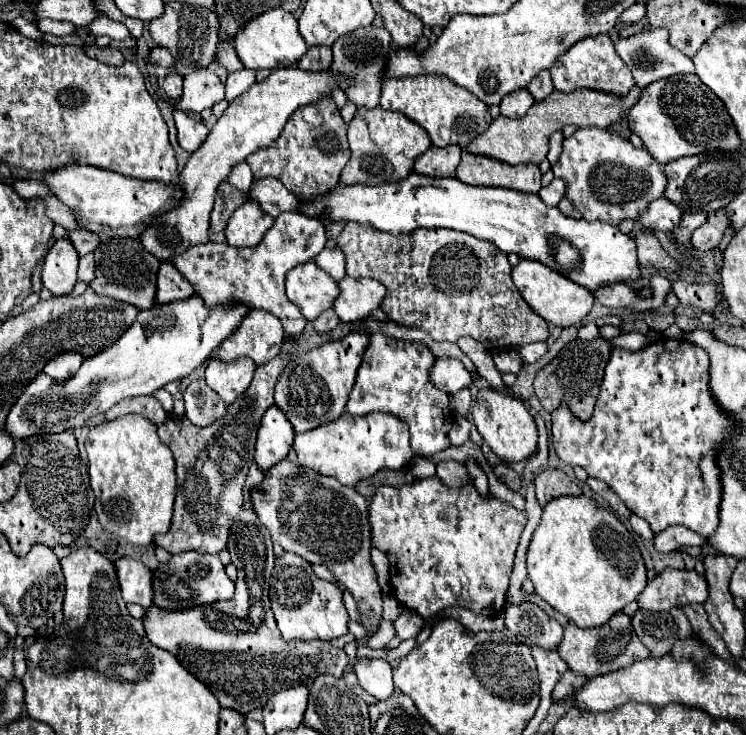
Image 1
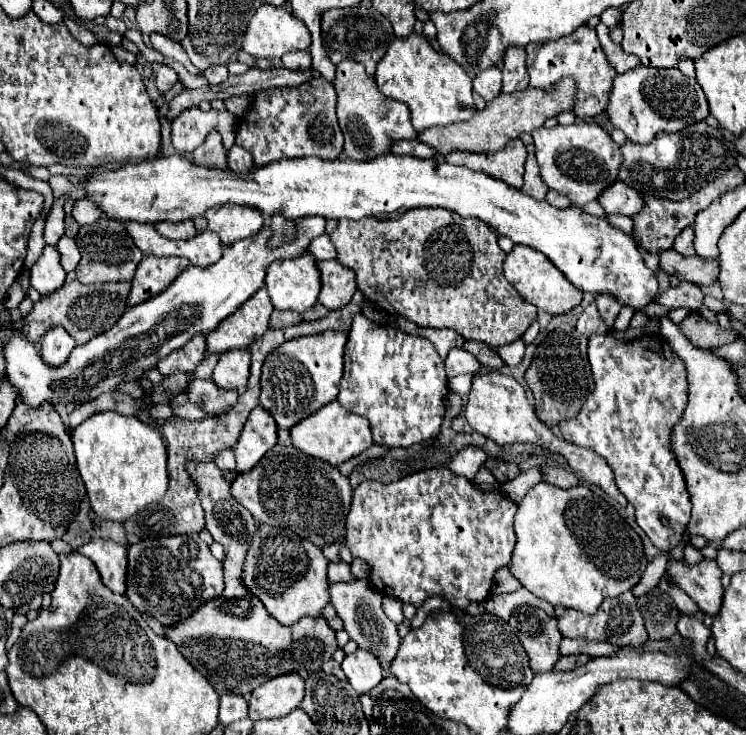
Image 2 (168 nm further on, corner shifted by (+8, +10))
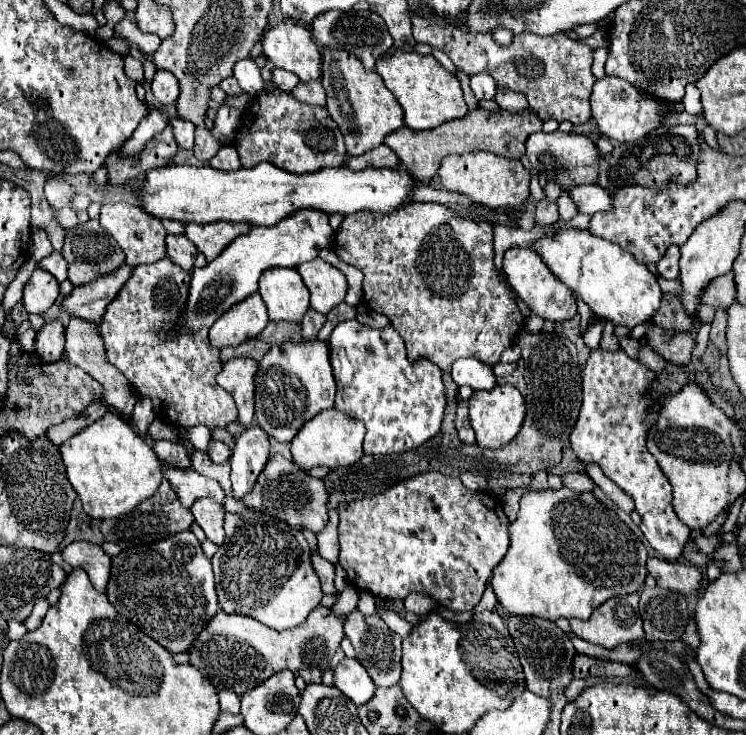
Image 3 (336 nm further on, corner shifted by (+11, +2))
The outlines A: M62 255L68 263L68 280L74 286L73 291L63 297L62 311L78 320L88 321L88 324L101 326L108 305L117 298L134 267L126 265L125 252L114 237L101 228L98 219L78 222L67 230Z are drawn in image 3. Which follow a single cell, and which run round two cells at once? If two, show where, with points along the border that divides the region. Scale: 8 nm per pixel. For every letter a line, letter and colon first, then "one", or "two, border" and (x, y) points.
A: two, border (125, 265), (123, 264), (115, 272), (74, 287)

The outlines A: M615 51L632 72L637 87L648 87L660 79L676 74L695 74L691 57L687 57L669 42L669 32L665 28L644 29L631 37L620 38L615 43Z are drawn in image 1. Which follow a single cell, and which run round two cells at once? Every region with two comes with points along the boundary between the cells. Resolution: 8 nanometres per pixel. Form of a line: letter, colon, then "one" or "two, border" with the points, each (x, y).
A: one

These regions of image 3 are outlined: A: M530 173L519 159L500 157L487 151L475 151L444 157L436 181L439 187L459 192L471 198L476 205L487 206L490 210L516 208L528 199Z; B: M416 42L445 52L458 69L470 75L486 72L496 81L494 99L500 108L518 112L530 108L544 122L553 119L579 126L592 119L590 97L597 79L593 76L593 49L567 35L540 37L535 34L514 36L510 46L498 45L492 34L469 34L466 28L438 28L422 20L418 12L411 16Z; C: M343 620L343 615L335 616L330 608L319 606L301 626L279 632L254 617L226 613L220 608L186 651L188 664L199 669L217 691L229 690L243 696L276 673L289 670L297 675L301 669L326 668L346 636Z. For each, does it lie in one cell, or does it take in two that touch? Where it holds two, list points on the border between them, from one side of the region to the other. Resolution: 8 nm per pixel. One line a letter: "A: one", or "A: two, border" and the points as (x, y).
A: one
B: two, border (497, 85), (501, 84), (520, 92), (529, 107)
C: one

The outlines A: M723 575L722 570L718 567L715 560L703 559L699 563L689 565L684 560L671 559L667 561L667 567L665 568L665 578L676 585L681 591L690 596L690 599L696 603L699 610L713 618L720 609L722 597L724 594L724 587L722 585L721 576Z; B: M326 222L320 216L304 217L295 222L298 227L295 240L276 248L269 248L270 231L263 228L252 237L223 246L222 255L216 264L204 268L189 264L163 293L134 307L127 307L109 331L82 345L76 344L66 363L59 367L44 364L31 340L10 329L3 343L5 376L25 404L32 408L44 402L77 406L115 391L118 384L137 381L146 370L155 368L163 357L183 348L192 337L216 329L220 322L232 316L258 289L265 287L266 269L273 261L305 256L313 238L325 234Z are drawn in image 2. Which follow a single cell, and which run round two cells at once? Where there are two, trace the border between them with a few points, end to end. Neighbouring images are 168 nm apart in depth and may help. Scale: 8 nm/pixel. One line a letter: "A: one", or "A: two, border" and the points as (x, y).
A: one
B: one

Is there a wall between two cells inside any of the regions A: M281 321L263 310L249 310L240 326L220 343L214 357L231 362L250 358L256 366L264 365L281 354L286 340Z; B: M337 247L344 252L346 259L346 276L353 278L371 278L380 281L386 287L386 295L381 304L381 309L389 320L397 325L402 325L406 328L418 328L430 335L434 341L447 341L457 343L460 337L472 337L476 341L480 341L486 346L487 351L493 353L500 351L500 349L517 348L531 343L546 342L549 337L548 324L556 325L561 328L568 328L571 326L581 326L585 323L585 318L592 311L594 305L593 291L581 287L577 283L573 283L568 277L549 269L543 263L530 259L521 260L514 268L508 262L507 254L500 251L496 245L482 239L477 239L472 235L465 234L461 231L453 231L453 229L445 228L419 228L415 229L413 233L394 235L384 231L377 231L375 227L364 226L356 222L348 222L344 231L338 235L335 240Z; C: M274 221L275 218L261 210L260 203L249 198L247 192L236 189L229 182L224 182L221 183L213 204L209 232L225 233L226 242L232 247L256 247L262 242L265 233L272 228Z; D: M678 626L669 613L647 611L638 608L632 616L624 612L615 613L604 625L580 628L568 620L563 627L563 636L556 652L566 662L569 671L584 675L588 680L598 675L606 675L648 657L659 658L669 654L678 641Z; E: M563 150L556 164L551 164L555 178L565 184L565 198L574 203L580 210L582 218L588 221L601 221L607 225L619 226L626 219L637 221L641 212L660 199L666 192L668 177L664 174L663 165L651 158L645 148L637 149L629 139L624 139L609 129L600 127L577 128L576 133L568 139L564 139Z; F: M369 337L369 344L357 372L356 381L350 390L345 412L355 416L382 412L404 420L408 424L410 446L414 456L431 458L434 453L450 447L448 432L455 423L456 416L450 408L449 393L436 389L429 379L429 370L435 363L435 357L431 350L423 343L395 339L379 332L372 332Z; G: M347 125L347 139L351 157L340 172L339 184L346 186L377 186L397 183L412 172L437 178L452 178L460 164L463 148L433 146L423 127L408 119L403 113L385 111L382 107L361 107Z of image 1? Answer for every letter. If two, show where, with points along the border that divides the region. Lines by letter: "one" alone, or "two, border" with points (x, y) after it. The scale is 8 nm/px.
A: one
B: two, border (513, 268), (510, 274), (511, 281), (517, 291), (523, 300), (549, 323)
C: two, border (248, 197), (227, 220), (225, 232)
D: two, border (631, 616), (632, 630), (647, 649), (650, 656)
E: one
F: one
G: two, border (433, 146), (430, 146), (415, 161), (413, 164), (414, 171)

